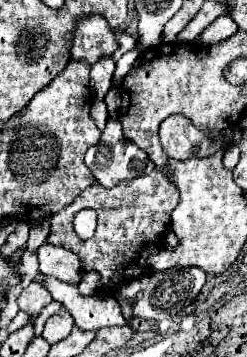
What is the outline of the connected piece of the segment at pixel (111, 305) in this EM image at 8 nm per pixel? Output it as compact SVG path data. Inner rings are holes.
M41 274L41 284L49 290L49 294L63 302L63 306L71 312L75 318L77 328L81 330L93 330L97 332L99 328L105 326L127 326L129 322L123 320L123 312L115 298L93 294L93 296L79 296L77 286L59 282L57 278Z

